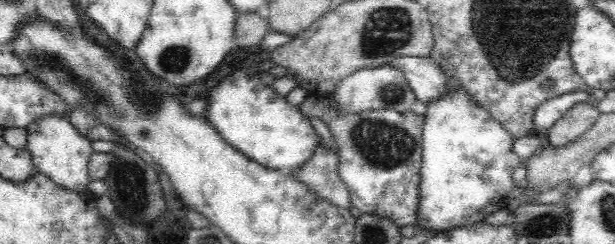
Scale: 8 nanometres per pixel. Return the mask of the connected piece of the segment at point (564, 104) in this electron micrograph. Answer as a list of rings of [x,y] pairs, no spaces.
[[[570,92],[552,99],[546,99],[536,107],[532,117],[533,133],[544,134],[578,101],[592,102],[588,92]]]

